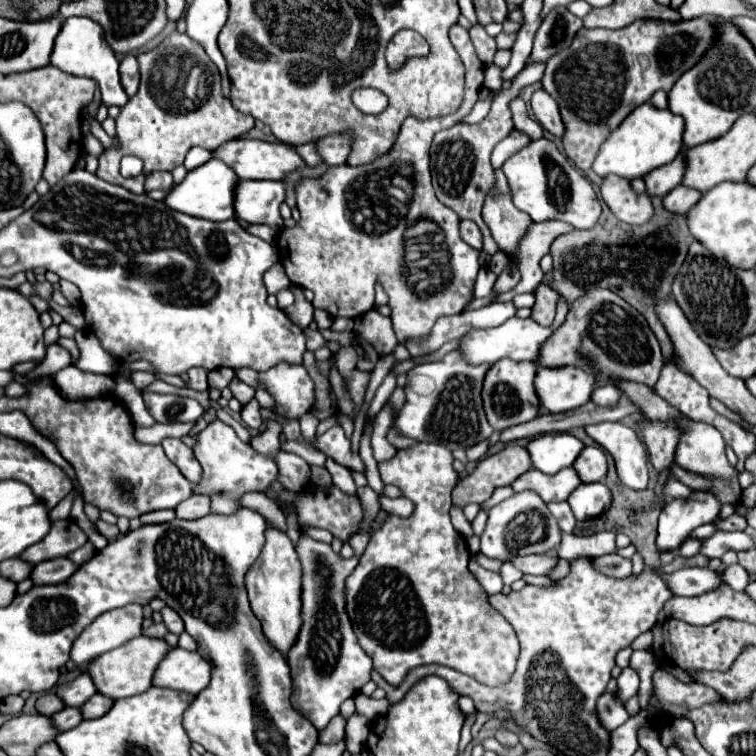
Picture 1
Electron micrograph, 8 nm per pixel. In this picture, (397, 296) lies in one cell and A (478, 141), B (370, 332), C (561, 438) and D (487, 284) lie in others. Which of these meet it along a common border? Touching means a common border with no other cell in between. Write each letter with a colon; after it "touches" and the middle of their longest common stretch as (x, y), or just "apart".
A: touches (444, 203)
B: touches (393, 330)
C: apart
D: touches (475, 281)

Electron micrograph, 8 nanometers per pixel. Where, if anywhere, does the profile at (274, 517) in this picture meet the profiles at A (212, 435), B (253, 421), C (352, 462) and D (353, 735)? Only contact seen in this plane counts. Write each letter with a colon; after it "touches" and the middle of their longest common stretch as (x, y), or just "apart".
A: touches (246, 493)
B: apart
C: apart
D: apart

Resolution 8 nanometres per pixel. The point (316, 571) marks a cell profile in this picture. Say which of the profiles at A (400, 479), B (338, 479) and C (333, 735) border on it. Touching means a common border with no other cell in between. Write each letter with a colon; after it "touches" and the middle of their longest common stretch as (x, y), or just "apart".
A: touches (351, 622)
B: apart
C: touches (328, 723)

